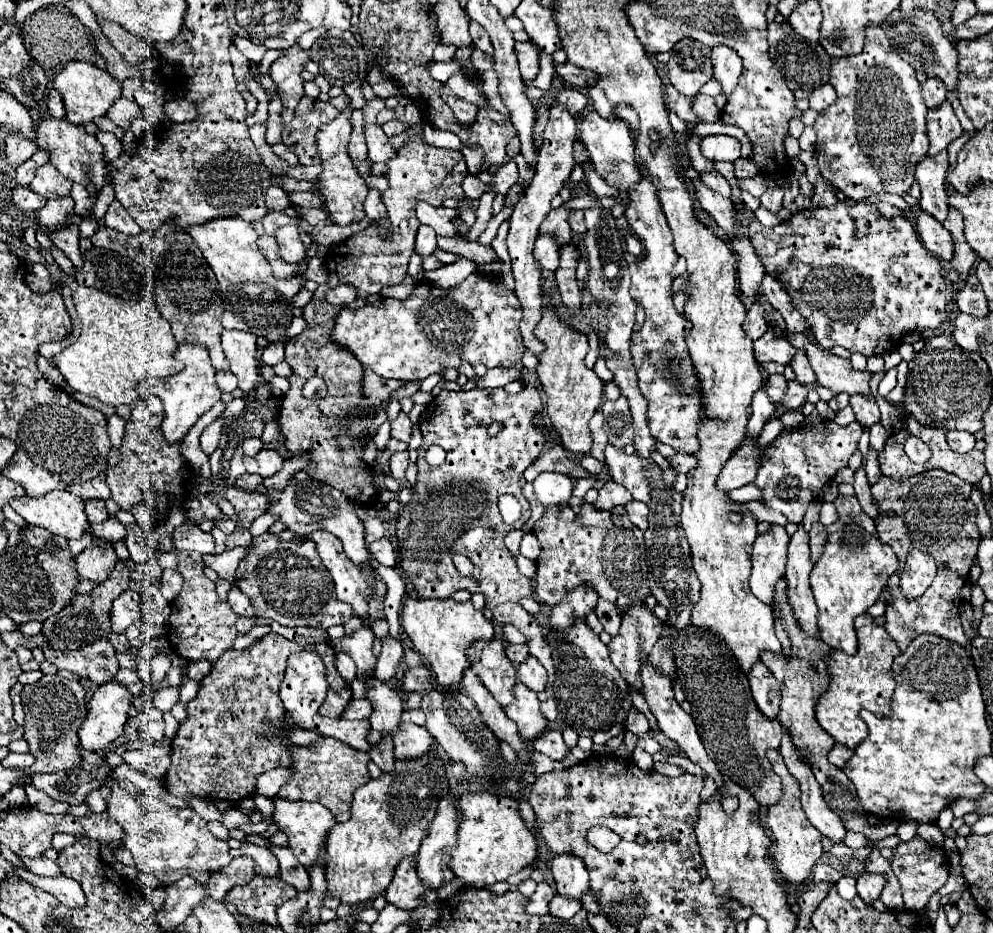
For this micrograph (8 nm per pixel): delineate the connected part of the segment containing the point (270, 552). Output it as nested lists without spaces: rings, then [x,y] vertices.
[[[270,533],[252,539],[250,553],[236,569],[236,585],[248,595],[256,613],[280,625],[328,629],[338,625],[338,619],[352,617],[352,609],[336,599],[332,577],[328,577],[328,569],[324,569],[314,541],[292,545],[290,541],[278,541]]]

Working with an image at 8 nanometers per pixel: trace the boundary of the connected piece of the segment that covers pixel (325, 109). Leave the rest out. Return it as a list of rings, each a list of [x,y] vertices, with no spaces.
[[[302,97],[294,111],[294,119],[282,129],[282,143],[294,151],[300,165],[320,165],[320,153],[316,147],[316,131],[336,119],[338,109],[320,99]]]

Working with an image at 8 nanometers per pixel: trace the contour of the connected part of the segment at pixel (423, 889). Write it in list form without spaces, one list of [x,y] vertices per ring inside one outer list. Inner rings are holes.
[[[404,857],[396,871],[394,879],[386,889],[388,903],[402,909],[416,909],[422,905],[432,905],[438,899],[434,889],[428,889],[416,871],[416,857]]]

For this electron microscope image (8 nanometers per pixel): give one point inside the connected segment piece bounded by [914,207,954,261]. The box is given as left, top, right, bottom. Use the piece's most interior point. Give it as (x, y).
(938, 241)

